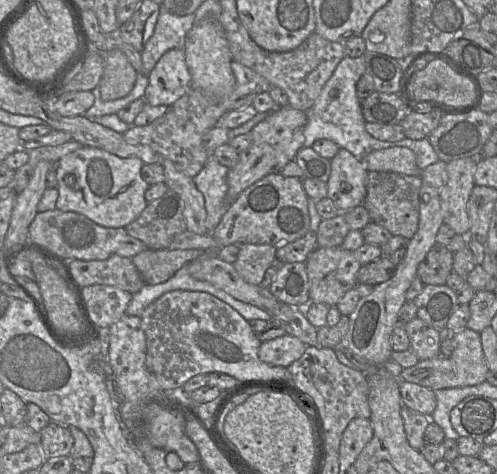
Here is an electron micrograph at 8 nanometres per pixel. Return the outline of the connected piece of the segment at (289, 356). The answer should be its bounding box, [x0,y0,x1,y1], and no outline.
[258,334,307,367]

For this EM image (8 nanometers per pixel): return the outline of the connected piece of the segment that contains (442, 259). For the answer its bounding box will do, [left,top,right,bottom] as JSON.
[417,243,453,285]

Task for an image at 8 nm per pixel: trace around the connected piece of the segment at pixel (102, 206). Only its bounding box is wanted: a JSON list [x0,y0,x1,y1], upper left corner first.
[55,146,149,228]

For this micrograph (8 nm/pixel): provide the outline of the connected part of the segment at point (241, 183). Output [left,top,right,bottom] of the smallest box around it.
[228,105,306,207]

